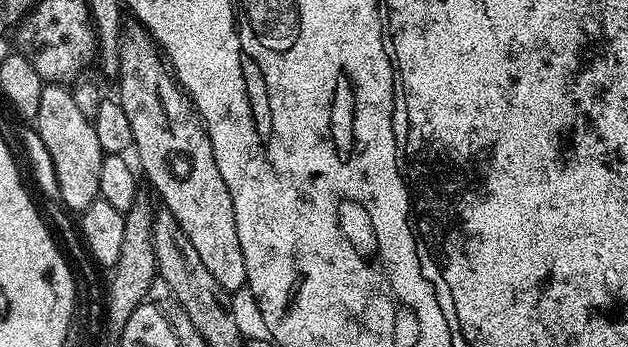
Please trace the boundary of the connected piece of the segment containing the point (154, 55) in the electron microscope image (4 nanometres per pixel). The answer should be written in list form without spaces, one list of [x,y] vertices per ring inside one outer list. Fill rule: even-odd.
[[[132,20],[125,25],[121,35],[120,35],[120,72],[118,75],[118,81],[120,81],[120,94],[118,93],[118,100],[122,104],[122,112],[126,112],[127,118],[130,119],[130,128],[132,129],[132,144],[134,147],[134,155],[136,154],[135,161],[138,163],[140,161],[139,169],[142,171],[144,169],[144,174],[148,177],[148,182],[153,186],[154,189],[160,193],[160,198],[162,201],[163,209],[169,210],[170,212],[174,212],[174,220],[178,220],[178,224],[182,224],[182,232],[186,232],[186,236],[190,240],[190,244],[194,244],[194,249],[198,252],[198,257],[202,259],[202,264],[206,264],[206,269],[210,271],[210,276],[214,276],[214,280],[218,280],[218,284],[222,284],[222,288],[229,292],[235,292],[235,290],[244,290],[248,277],[246,276],[246,260],[242,260],[242,244],[238,244],[238,232],[236,231],[236,221],[234,220],[234,200],[230,200],[230,188],[226,188],[226,180],[222,180],[222,172],[218,172],[218,164],[214,160],[214,152],[212,151],[212,145],[210,144],[210,140],[208,139],[208,130],[205,128],[204,123],[201,122],[199,114],[196,113],[196,107],[192,105],[192,99],[185,94],[184,89],[180,86],[180,83],[176,81],[161,49],[156,45],[155,42],[152,41],[152,37],[149,36],[147,30],[144,29],[143,26],[140,25],[139,22]]]

